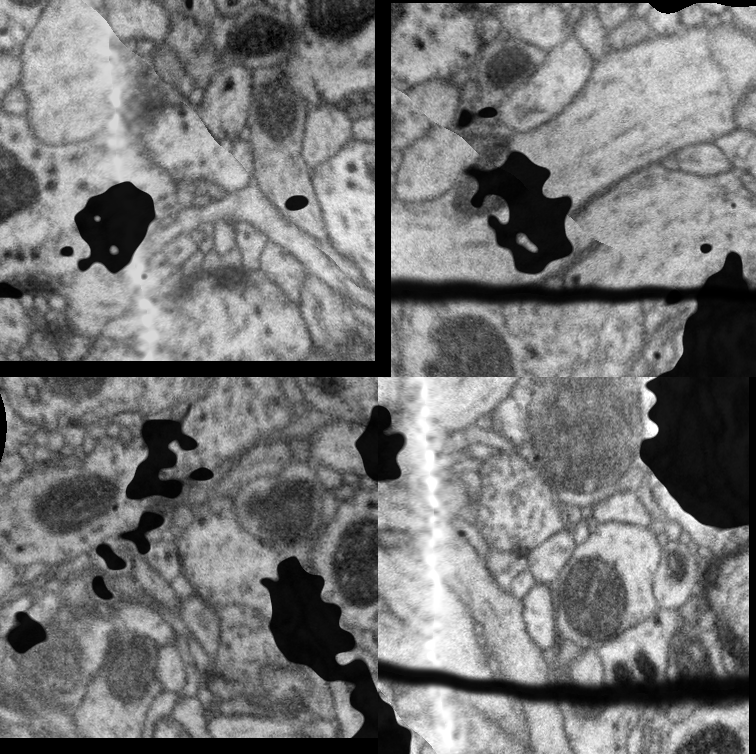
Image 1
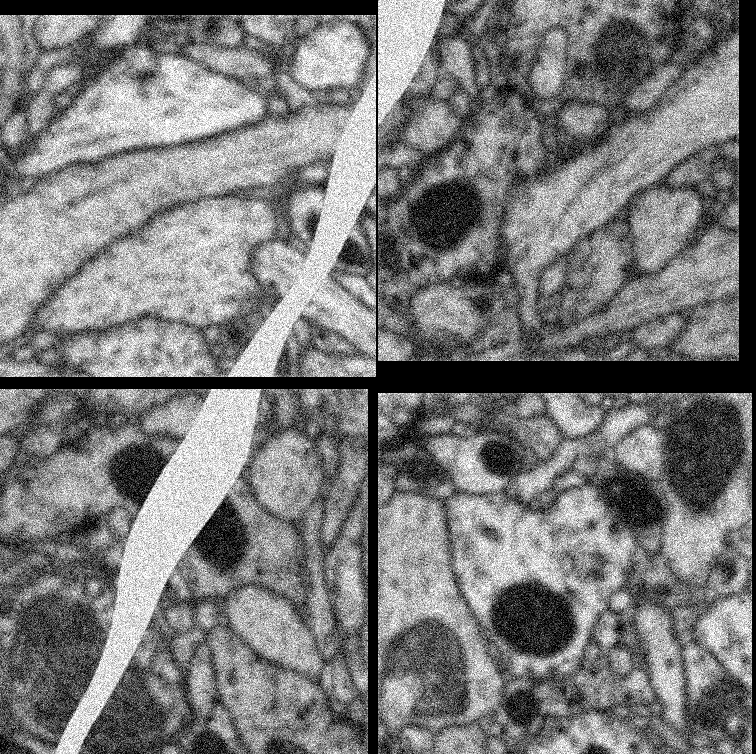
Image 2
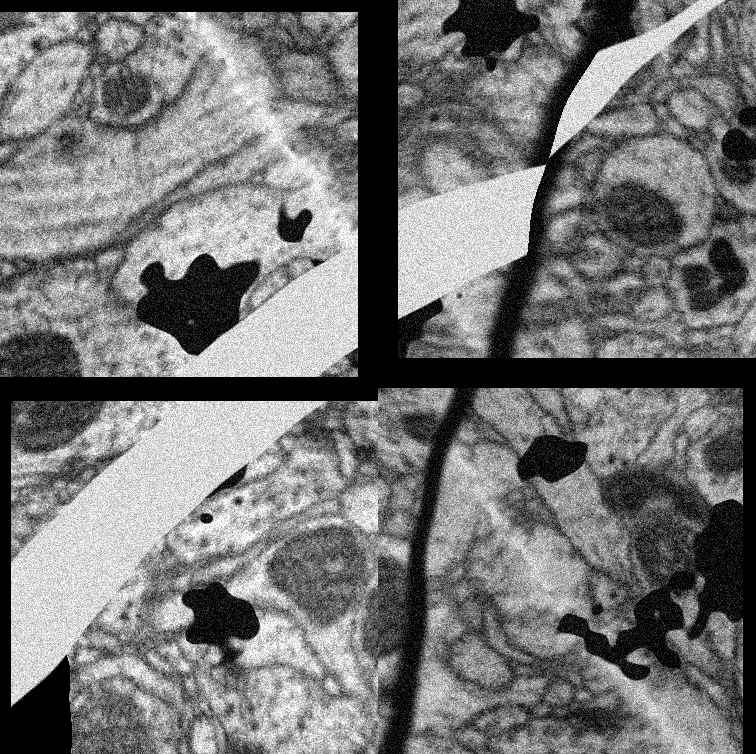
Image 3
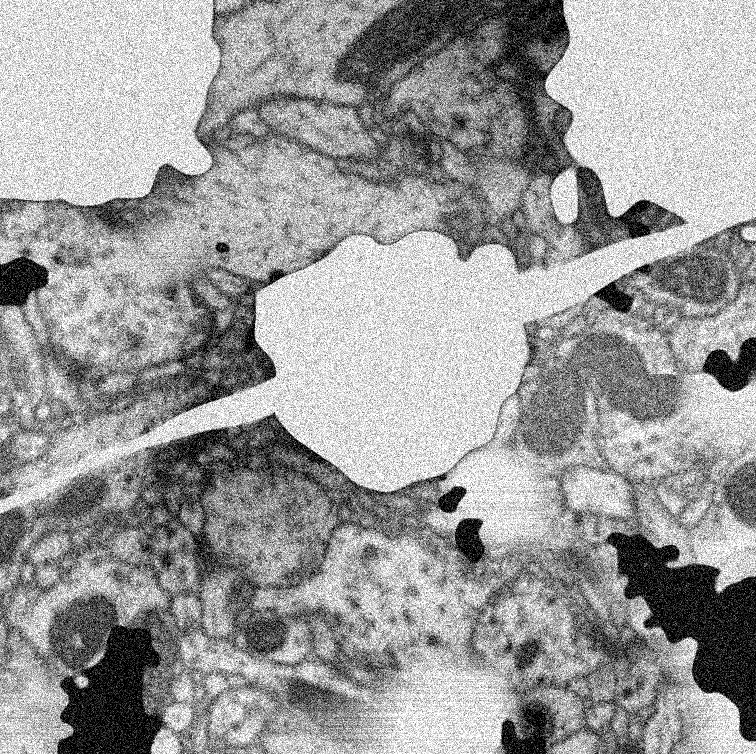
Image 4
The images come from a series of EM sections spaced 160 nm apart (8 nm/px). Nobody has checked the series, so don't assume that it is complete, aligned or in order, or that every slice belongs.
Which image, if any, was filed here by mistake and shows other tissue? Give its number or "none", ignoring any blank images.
none

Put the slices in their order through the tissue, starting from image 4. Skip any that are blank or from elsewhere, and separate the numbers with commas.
4, 1, 3, 2

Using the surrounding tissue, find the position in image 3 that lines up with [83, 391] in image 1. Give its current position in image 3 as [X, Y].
[56, 428]

